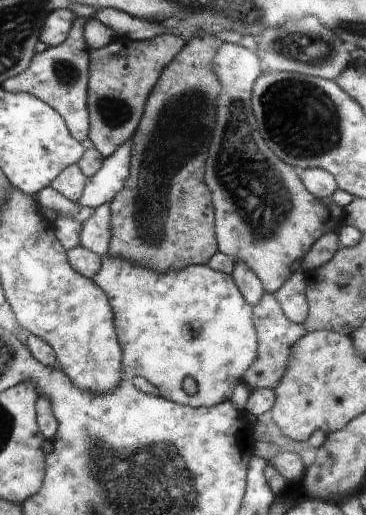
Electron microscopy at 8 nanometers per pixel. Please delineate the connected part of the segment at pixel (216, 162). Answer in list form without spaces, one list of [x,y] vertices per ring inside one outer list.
[[[219,77],[222,92],[217,101],[217,116],[214,135],[210,139],[208,159],[206,159],[207,186],[211,189],[215,213],[215,229],[218,251],[232,256],[235,261],[245,261],[247,267],[260,278],[266,292],[274,294],[294,275],[292,263],[307,254],[323,233],[340,229],[344,225],[345,209],[331,197],[317,198],[303,184],[302,177],[287,162],[280,161],[262,141],[250,107],[253,85],[244,85],[238,77]]]

